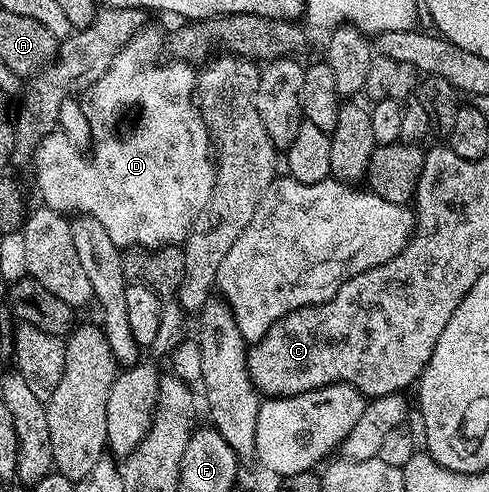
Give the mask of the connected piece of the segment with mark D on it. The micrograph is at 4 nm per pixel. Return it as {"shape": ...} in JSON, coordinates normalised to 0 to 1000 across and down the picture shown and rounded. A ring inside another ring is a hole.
{"shape":[[[292,57],[274,69],[258,96],[241,104],[221,146],[213,146],[213,154],[204,154],[204,163],[188,169],[166,193],[164,209],[186,254],[190,280],[180,311],[151,299],[139,276],[112,268],[82,285],[65,315],[65,339],[78,394],[100,425],[121,431],[151,427],[143,431],[204,447],[229,496],[245,504],[319,508],[378,492],[397,457],[421,433],[436,394],[440,317],[429,272],[399,207],[399,136],[370,122],[323,126],[323,108],[335,102],[335,69],[331,77],[327,63],[307,59]],[[272,224],[282,230],[274,264],[247,272],[241,254],[249,238]]]}

